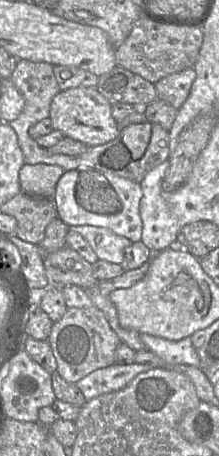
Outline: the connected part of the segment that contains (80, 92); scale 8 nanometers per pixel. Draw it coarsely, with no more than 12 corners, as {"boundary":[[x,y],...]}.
{"boundary":[[96,87],[60,91],[53,130],[88,147],[118,135],[112,105]]}

